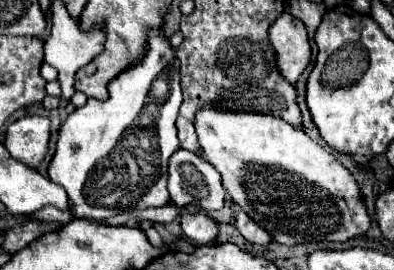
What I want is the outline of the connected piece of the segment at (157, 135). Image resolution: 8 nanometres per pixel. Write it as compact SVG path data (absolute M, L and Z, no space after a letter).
M161 27L147 31L147 51L143 59L127 69L123 69L113 83L109 83L109 99L97 101L87 99L87 103L75 113L71 113L59 131L57 151L49 165L49 179L61 185L69 197L69 211L77 219L103 221L119 211L127 209L147 209L163 207L169 203L167 193L167 163L169 155L179 149L175 119L181 107L181 87L179 87L179 59L169 39Z

